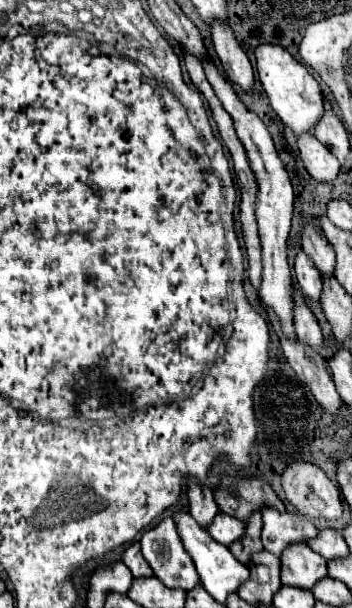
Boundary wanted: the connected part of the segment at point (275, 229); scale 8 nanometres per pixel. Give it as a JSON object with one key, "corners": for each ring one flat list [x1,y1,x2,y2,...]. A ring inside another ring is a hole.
{"corners":[[202,63,202,65,206,69,206,77,208,77,210,85,216,91,216,97,220,99,224,109,234,119,234,127,236,127,238,139,242,141,242,145,246,149,246,155,250,159,250,167,252,167,252,171,256,175,256,181,258,181,258,203,256,203,258,209,256,209,256,217,258,217,258,229,260,229,260,241,262,241,262,261,264,261,260,299,278,317,284,337,296,341,296,331,294,331,294,295,292,295,290,267,288,267,288,259,286,259,288,257,286,239,288,239,288,233,290,233,290,221,292,221,292,213,294,213,294,191,292,191,290,177,288,177,282,161,278,159,276,147,272,143,272,137,270,137,266,125,260,121,260,117,250,113,244,107,244,103,234,93,232,85,220,75,216,65,212,65,212,63]]}

